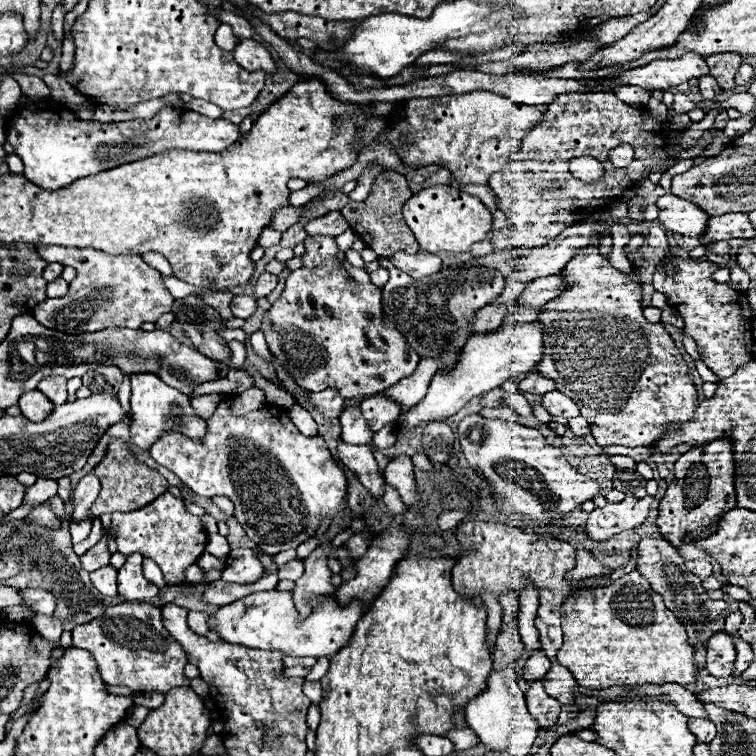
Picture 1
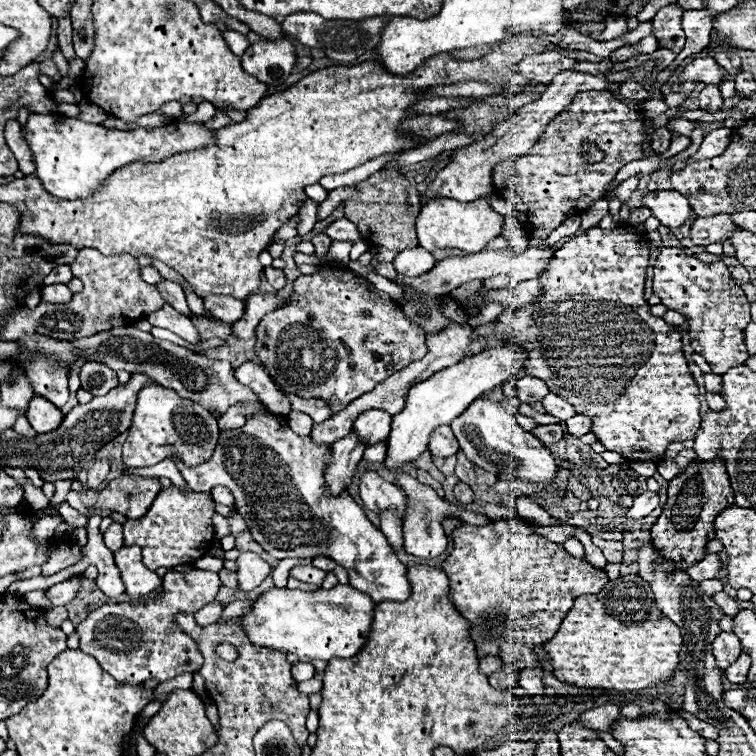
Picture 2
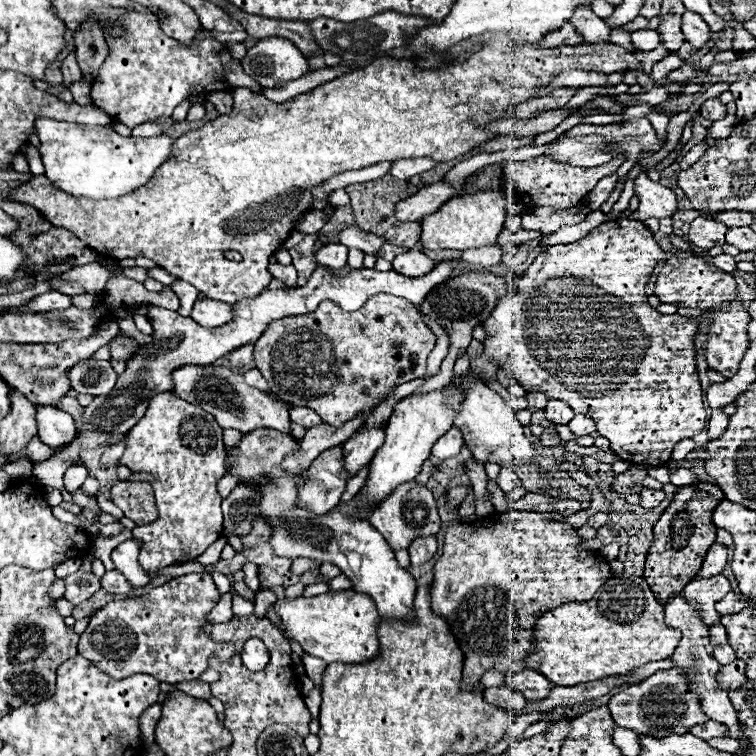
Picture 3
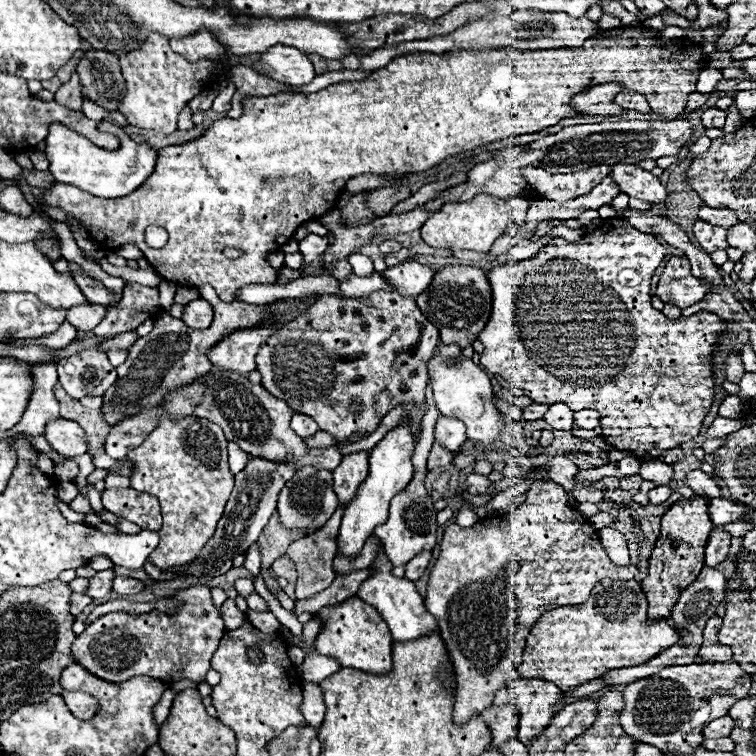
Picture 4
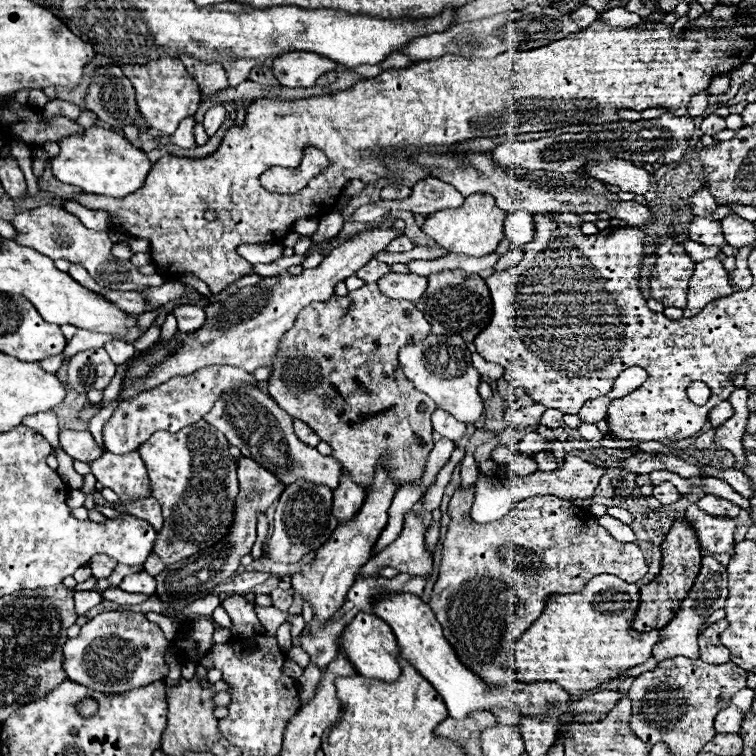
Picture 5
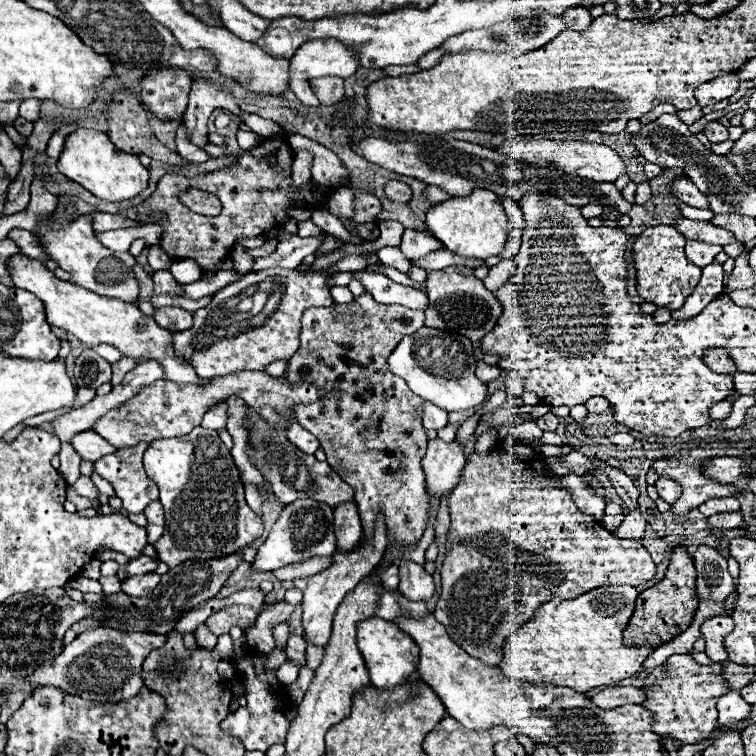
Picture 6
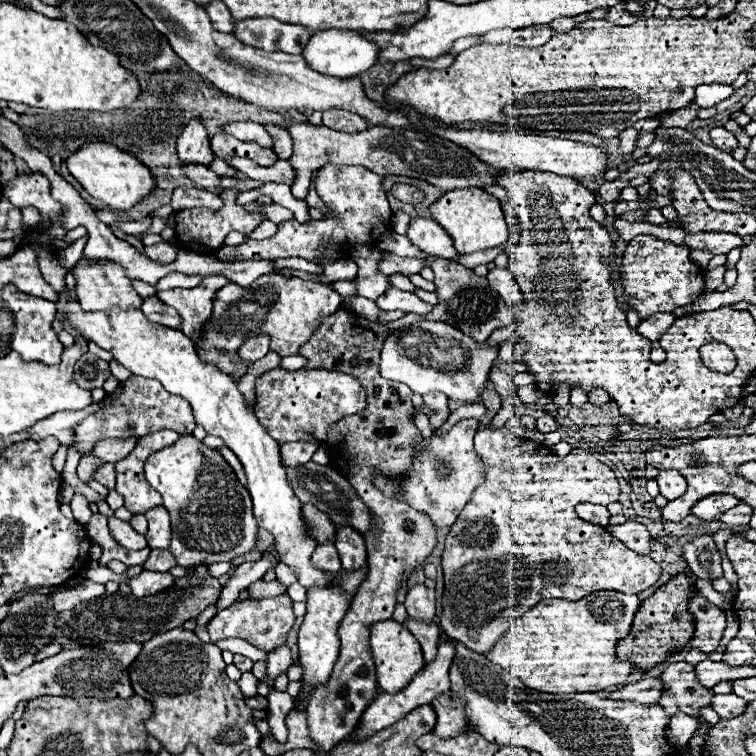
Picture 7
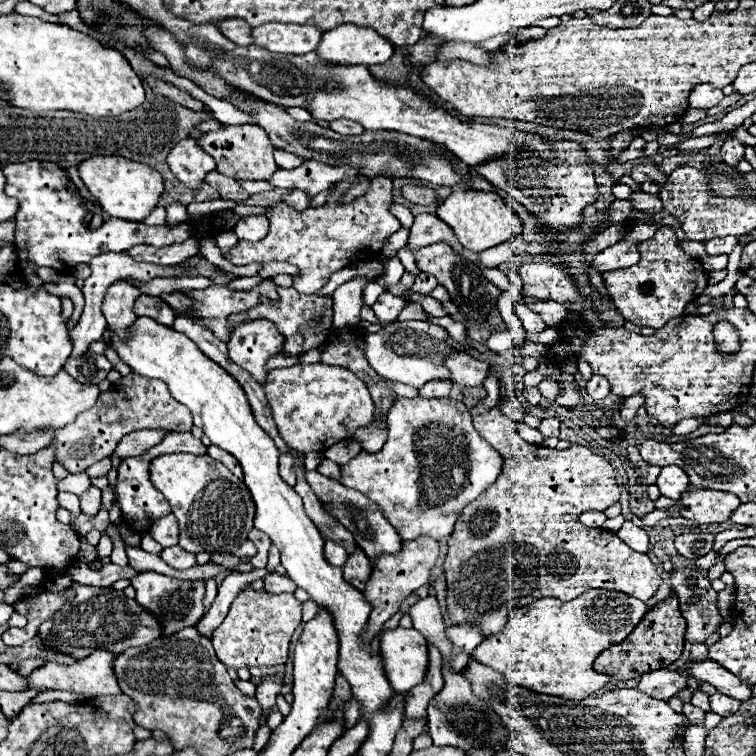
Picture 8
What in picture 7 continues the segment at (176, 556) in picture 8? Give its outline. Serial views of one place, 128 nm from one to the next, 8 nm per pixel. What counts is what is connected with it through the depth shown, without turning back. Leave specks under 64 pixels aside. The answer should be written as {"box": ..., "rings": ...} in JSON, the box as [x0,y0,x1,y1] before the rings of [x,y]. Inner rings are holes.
{"box":[144,550,178,572],"rings":[[[152,550],[150,556],[148,556],[148,560],[144,562],[144,570],[168,572],[168,570],[174,568],[176,564],[178,564],[178,562],[176,562],[176,558],[172,556],[172,552],[168,552],[168,550],[160,550],[160,552]]]}

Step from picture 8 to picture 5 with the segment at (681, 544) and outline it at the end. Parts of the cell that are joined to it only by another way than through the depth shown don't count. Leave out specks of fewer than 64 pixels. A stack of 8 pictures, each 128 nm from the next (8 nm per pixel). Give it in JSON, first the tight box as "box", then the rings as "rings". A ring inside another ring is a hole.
{"box":[654,554,728,662],"rings":[[[704,554],[702,556],[702,568],[700,568],[700,574],[698,578],[694,580],[694,586],[688,594],[688,598],[682,602],[676,618],[664,626],[660,630],[660,636],[662,640],[656,644],[654,648],[654,658],[658,662],[662,660],[668,660],[672,656],[692,656],[692,658],[700,658],[700,652],[698,652],[698,628],[700,624],[718,608],[724,608],[726,604],[726,598],[728,598],[728,572],[726,568],[714,560],[712,556]]]}

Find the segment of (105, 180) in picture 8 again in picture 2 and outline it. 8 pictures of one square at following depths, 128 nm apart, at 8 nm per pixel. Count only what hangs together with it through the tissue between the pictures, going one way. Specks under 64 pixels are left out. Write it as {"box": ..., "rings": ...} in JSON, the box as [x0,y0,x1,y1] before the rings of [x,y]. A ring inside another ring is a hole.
{"box":[22,114,212,200],"rings":[[[30,114],[26,128],[22,132],[34,154],[34,162],[36,162],[34,174],[40,178],[40,182],[44,184],[44,188],[50,194],[64,198],[64,200],[78,200],[78,198],[92,196],[96,190],[102,188],[104,180],[110,174],[114,174],[116,170],[120,170],[132,162],[160,162],[174,154],[190,152],[190,150],[212,144],[212,130],[208,130],[202,124],[188,124],[188,122],[176,122],[176,120],[160,130],[136,128],[136,130],[126,132],[126,130],[110,130],[100,124],[88,124],[88,122],[76,120],[76,118],[66,118],[64,114]]]}

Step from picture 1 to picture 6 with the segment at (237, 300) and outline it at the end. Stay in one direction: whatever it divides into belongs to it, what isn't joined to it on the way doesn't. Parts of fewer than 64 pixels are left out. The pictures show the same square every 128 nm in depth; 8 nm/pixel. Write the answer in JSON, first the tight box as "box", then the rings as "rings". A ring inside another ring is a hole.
{"box":[154,308,192,332],"rings":[[[156,308],[154,320],[158,322],[158,326],[162,326],[170,332],[180,332],[180,330],[192,326],[192,314],[184,312],[182,308]]]}

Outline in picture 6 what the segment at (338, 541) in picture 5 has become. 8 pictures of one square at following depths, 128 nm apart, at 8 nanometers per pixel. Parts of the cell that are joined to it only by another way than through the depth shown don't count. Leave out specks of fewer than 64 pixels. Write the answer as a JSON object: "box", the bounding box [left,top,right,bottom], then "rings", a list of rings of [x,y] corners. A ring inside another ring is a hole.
{"box":[294,516,386,648],"rings":[[[378,516],[376,520],[376,530],[374,530],[374,538],[372,542],[364,542],[362,546],[358,546],[352,552],[336,552],[334,554],[334,562],[332,566],[328,566],[324,572],[316,574],[316,576],[308,576],[308,578],[300,578],[294,580],[294,586],[298,586],[304,592],[304,600],[302,600],[302,610],[304,610],[304,618],[302,618],[302,626],[304,626],[304,636],[320,648],[328,646],[330,640],[330,632],[332,632],[332,618],[338,610],[338,606],[342,604],[344,596],[362,580],[366,578],[382,560],[382,554],[386,550],[386,526],[384,526],[384,516]]]}

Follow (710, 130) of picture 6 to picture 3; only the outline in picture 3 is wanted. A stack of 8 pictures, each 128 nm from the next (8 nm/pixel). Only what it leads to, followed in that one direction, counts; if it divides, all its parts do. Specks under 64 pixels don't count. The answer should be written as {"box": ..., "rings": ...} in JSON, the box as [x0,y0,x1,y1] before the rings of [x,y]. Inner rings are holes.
{"box":[700,98,726,122],"rings":[[[710,98],[702,104],[700,114],[702,114],[702,118],[706,118],[710,122],[716,122],[716,120],[726,118],[726,106],[718,98]]]}

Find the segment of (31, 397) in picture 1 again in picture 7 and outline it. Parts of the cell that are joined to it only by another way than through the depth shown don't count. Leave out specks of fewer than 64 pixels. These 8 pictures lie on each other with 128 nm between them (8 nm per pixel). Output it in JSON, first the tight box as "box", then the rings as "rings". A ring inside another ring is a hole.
{"box":[92,438,140,462],"rings":[[[116,438],[116,440],[102,440],[94,446],[92,454],[102,458],[104,462],[116,462],[126,458],[138,444],[140,438]]]}

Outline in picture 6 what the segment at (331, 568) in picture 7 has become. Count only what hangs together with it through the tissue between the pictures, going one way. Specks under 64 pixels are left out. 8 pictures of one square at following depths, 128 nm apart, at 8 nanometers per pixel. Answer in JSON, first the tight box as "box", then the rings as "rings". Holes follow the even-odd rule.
{"box":[274,556,332,580],"rings":[[[310,556],[306,560],[288,564],[284,568],[278,568],[278,572],[274,574],[278,580],[296,580],[296,578],[306,578],[306,576],[314,576],[322,570],[326,570],[332,564],[332,556]]]}

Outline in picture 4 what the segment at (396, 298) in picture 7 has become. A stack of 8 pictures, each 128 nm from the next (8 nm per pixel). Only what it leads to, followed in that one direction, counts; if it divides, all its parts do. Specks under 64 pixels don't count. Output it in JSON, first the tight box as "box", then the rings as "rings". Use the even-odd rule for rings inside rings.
{"box":[382,262,434,298],"rings":[[[408,262],[404,266],[390,266],[382,272],[382,276],[400,296],[416,298],[430,286],[434,272],[420,262]]]}

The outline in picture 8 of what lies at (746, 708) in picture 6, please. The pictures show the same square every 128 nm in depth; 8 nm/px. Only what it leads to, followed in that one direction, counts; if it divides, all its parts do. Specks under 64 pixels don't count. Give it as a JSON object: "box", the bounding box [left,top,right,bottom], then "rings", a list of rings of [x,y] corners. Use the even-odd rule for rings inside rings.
{"box":[710,692,740,716],"rings":[[[716,692],[710,696],[710,708],[712,708],[712,712],[716,712],[720,716],[730,716],[732,712],[736,712],[736,708],[740,708],[740,700],[734,700],[730,696]]]}

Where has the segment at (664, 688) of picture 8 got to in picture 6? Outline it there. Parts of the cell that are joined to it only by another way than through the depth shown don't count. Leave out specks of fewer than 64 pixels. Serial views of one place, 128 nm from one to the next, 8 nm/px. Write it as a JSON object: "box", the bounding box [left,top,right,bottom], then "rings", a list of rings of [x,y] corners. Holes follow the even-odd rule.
{"box":[592,686,646,708],"rings":[[[616,686],[616,688],[608,688],[598,692],[592,702],[598,708],[618,708],[624,704],[644,704],[646,700],[646,692],[642,688],[634,688],[634,686]]]}

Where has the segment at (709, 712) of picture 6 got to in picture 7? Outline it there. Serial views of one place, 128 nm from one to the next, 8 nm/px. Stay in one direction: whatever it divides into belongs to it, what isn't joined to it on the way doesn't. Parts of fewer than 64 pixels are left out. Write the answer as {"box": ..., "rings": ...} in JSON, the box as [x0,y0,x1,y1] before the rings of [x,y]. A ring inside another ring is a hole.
{"box":[660,662,714,718],"rings":[[[686,662],[670,664],[662,672],[662,680],[664,680],[666,688],[662,692],[660,706],[664,706],[664,710],[670,716],[680,710],[680,712],[700,718],[700,714],[702,714],[700,708],[708,706],[712,702],[714,692],[698,684],[694,666],[686,664]]]}

